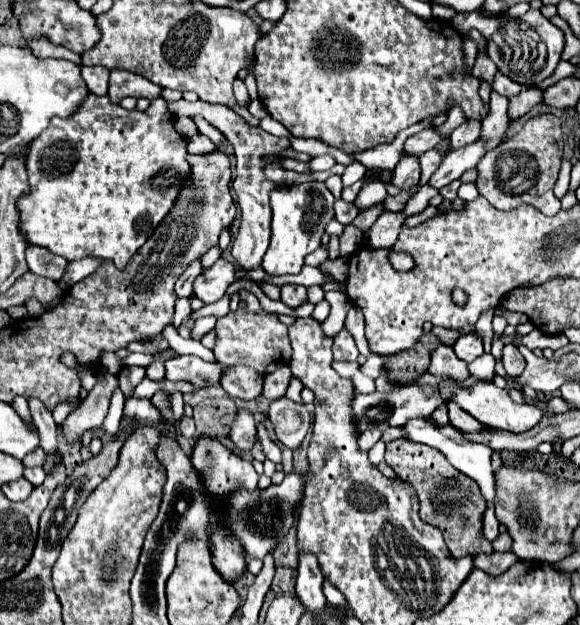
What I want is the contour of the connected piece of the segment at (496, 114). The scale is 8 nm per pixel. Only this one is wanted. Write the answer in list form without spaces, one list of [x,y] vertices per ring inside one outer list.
[[[491,91],[491,101],[489,101],[489,115],[485,117],[485,121],[481,123],[481,139],[485,141],[485,149],[491,151],[495,149],[509,127],[509,119],[507,119],[507,99],[501,97],[499,93]]]

